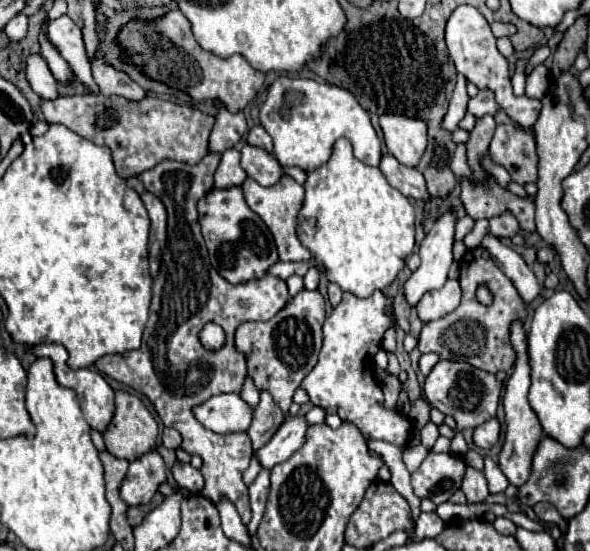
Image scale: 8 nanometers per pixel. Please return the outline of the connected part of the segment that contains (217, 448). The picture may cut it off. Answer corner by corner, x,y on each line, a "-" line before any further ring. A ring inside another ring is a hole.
221,107
219,115
215,117
215,127
211,131
209,137
209,151
219,151
219,153
207,153
197,165
187,165
187,163
179,163
179,161
161,161
159,165
155,165
155,169
147,169
139,175
139,179
143,181
147,191
153,191
167,207
169,213
169,223
167,223
167,249
171,253
171,257
161,257
161,273
159,277
153,279
153,299
151,299
151,307
149,307
149,321
145,325
143,331
143,343
137,351
127,351
127,353
115,353
115,355
103,355
95,367
101,373
107,373
109,377
133,387
135,391
141,391
143,395
149,397
149,401
155,405
155,411
159,413
161,421
165,427
173,427
183,435
183,443
181,449
187,451
189,455
199,455
203,459
203,479
205,479
205,487
201,489
201,495
211,499
213,503
219,503
223,499
231,501
237,507
237,513
241,517
241,521
247,525
251,521
251,507
249,507
249,493
247,493
247,485
243,483
241,475
243,471
249,467
249,459
251,459
251,439
247,435
217,435
211,429
203,427
195,415
193,415
193,407
201,405
203,401
211,399
213,395
219,393
241,393
243,389
243,381
247,377
247,367
245,367
245,357
239,355
239,351
233,345
233,333
235,327
241,321
267,321
271,319
279,309
285,307
285,303
289,301
289,291
285,281
273,277
273,275
265,275
261,279
255,281
247,281
245,285
231,285
227,283
209,263
207,257
207,247
201,241
201,235
197,231
197,201
209,193
213,189
213,177
217,171
217,165
221,161
221,153
225,149
231,149
241,135
247,131
247,123
245,123
245,115
239,113
229,113
225,107
-
241,301
247,301
249,305
243,307
-
207,323
217,323
223,327
225,331
225,345
217,351
209,351
201,339
199,333

